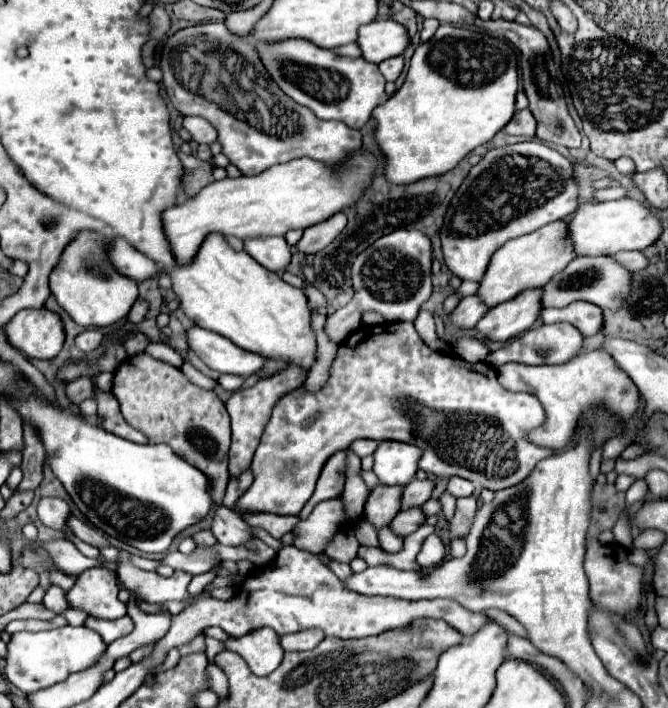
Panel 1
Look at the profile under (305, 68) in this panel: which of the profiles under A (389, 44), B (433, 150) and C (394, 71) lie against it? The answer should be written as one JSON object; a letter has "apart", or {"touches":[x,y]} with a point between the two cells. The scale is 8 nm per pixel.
{"A":{"touches":[368,61]},"B":{"touches":[379,105]},"C":{"touches":[381,73]}}

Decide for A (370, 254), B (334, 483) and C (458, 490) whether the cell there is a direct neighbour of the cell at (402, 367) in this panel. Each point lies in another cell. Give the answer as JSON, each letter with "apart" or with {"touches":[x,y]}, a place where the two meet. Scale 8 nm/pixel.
{"A":{"touches":[397,321]},"B":{"touches":[317,480]},"C":{"touches":[465,479]}}

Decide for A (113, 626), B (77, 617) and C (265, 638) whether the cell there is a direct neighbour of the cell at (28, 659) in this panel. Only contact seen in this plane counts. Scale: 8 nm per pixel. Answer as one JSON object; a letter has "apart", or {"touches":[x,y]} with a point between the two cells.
{"A":{"touches":[96,631]},"B":{"touches":[74,625]},"C":"apart"}

